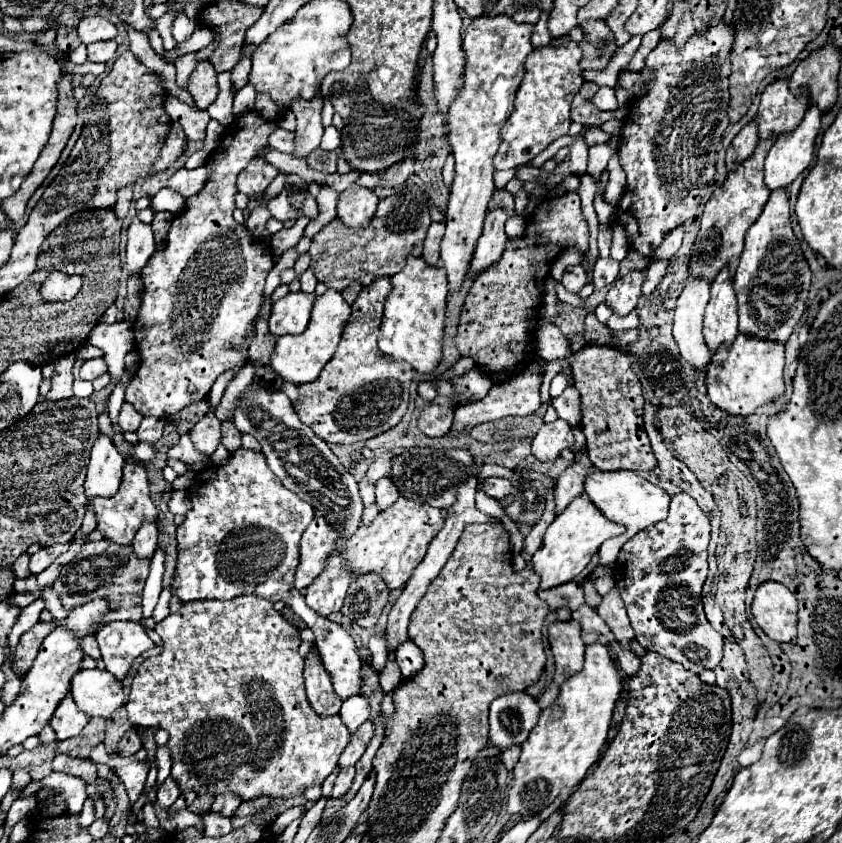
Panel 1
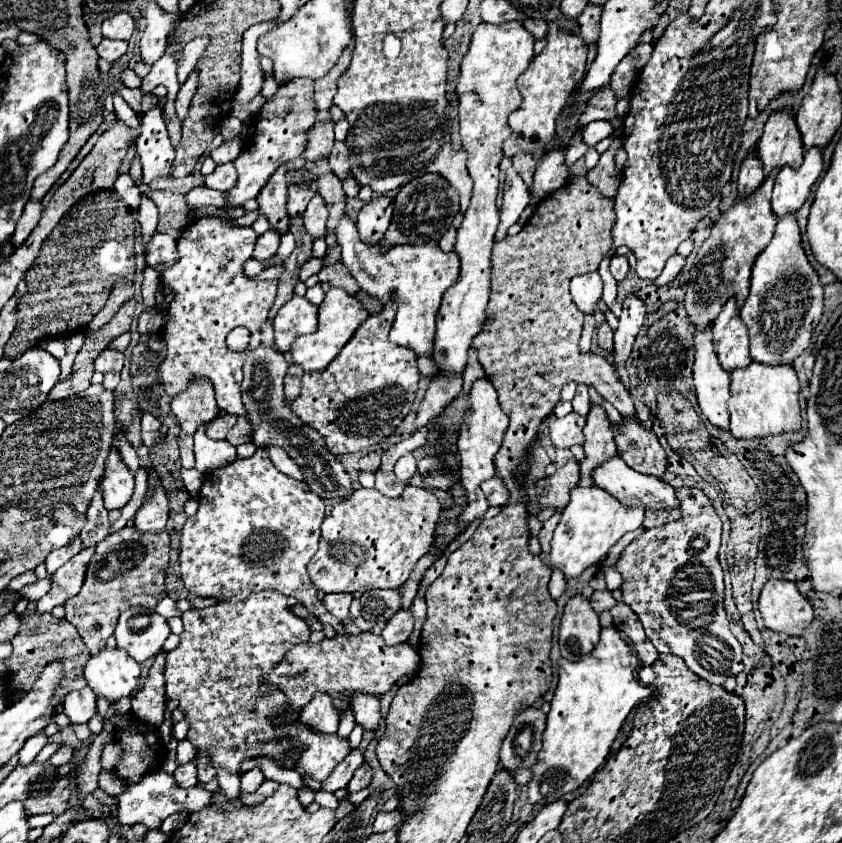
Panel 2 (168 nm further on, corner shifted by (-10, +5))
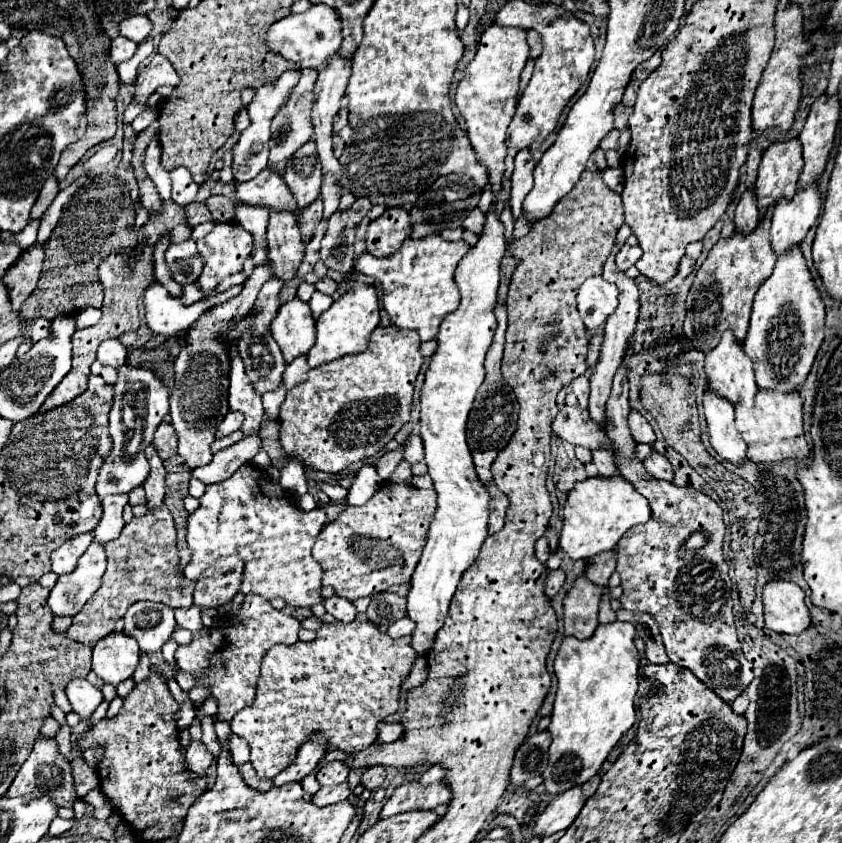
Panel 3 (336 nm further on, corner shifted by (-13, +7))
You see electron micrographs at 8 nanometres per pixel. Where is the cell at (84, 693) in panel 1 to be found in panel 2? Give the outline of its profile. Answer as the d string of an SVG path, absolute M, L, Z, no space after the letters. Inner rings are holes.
M103 649L103 653L87 661L85 679L97 697L115 703L135 691L139 683L139 663L121 649Z

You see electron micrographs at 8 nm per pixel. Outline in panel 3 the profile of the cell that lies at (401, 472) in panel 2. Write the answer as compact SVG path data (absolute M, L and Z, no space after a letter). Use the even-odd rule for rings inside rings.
M412 433L412 435L408 437L408 441L404 443L404 459L406 459L408 463L412 463L412 465L424 459L422 439L420 439L420 435L418 435L418 433Z

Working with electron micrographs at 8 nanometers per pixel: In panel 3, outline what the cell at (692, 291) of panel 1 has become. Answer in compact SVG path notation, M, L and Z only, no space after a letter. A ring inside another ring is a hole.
M704 393L704 415L708 423L708 439L712 449L728 463L742 465L746 461L746 443L734 425L734 407L718 395Z

